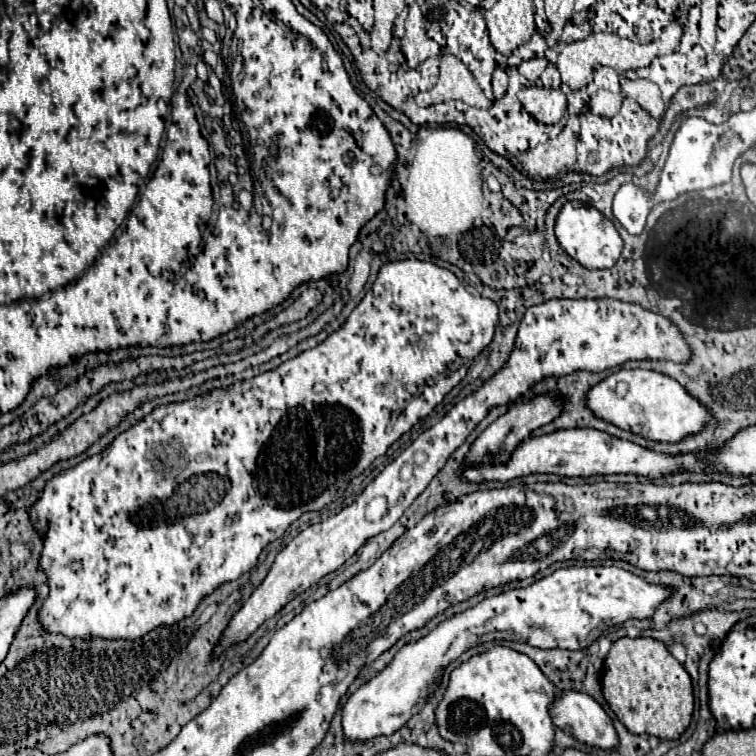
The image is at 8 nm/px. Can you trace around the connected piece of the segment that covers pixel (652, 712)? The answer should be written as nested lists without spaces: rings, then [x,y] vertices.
[[[651,637],[613,641],[603,661],[603,695],[617,719],[635,735],[677,739],[691,723],[695,701],[691,677],[667,647]]]

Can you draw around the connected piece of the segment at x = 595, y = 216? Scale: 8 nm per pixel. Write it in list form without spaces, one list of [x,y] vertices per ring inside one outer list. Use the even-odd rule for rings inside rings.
[[[569,201],[563,205],[555,223],[555,235],[565,253],[587,269],[611,269],[623,251],[623,241],[615,225],[595,207],[579,201]]]

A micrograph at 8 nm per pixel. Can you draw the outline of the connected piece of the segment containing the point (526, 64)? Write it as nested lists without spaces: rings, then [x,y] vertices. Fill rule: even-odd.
[[[535,58],[529,61],[524,61],[518,66],[518,71],[521,75],[523,75],[526,79],[531,82],[536,82],[542,71],[546,68],[546,59]]]

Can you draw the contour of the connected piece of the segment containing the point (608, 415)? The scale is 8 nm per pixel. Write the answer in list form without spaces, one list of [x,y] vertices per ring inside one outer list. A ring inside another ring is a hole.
[[[621,369],[617,373],[611,373],[605,381],[601,381],[589,391],[587,401],[593,413],[597,413],[597,417],[657,443],[679,443],[685,437],[705,431],[713,419],[713,413],[683,385],[679,385],[679,381],[663,373],[645,369]],[[619,383],[629,385],[623,397],[617,395]]]

